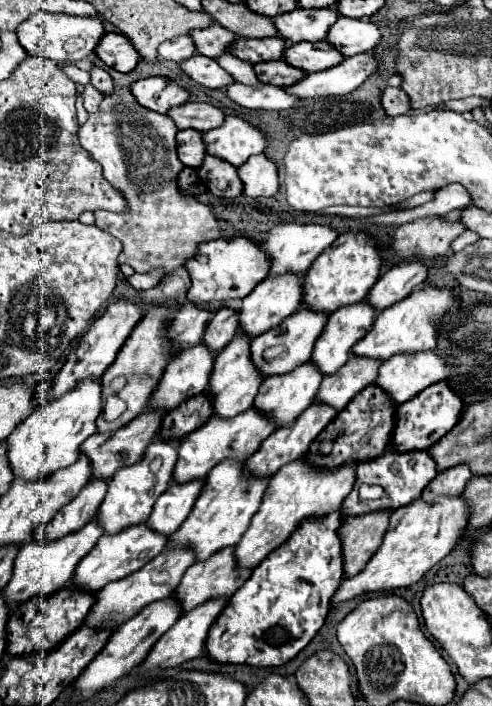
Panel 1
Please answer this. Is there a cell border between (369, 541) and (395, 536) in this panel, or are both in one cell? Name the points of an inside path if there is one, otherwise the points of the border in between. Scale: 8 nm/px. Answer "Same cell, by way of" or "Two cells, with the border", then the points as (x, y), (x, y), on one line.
Two cells, with the border (343, 579), (351, 578), (364, 570), (370, 558), (380, 547), (382, 538), (390, 525), (391, 515)

